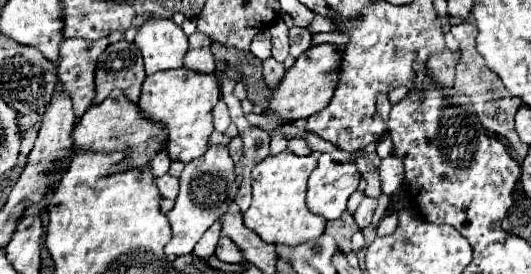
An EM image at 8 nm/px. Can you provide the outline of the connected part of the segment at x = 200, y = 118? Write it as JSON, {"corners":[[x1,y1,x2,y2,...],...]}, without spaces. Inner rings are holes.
{"corners":[[175,68,147,76,137,106,143,110,145,118,165,126,167,156,171,160,181,160,187,164,205,154,207,150,209,134,213,132,211,110,217,104,217,94,219,94,219,82,213,74,197,74,193,70]]}

